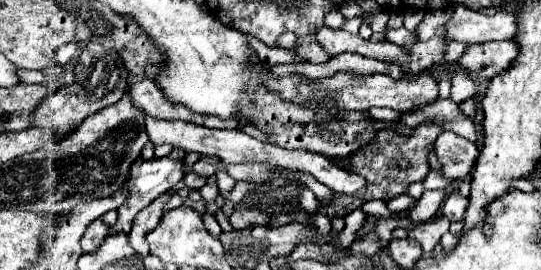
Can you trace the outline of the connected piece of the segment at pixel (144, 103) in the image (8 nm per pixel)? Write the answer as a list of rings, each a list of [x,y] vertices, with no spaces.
[[[142,79],[142,81],[132,83],[130,97],[132,97],[132,105],[136,105],[138,109],[142,109],[146,115],[150,115],[154,119],[166,119],[166,121],[180,119],[180,121],[190,121],[190,123],[198,123],[204,127],[216,127],[216,129],[236,129],[238,127],[236,119],[222,121],[218,117],[198,115],[198,113],[192,113],[184,105],[174,105],[174,103],[166,101],[166,97],[162,95],[162,91],[158,89],[158,85],[152,79]]]

